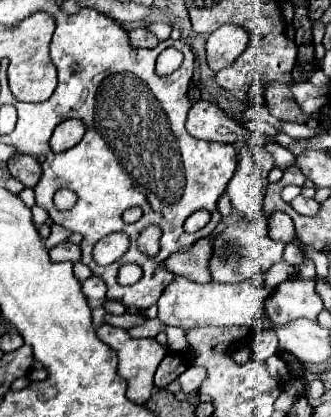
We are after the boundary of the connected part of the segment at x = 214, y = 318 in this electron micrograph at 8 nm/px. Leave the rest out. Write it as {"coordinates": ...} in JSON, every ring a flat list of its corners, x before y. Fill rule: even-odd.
{"coordinates":[[281,261,269,275,255,275,245,283,233,283,233,285,221,285,221,283,195,283,191,279,183,279,181,275,175,275,173,283,169,283,157,303,159,307,159,319,165,325,191,329,201,325,249,325,257,327,257,315,263,307,263,301,267,299,269,291,275,289,277,283,289,279,295,273,293,267,289,267,285,261]]}

